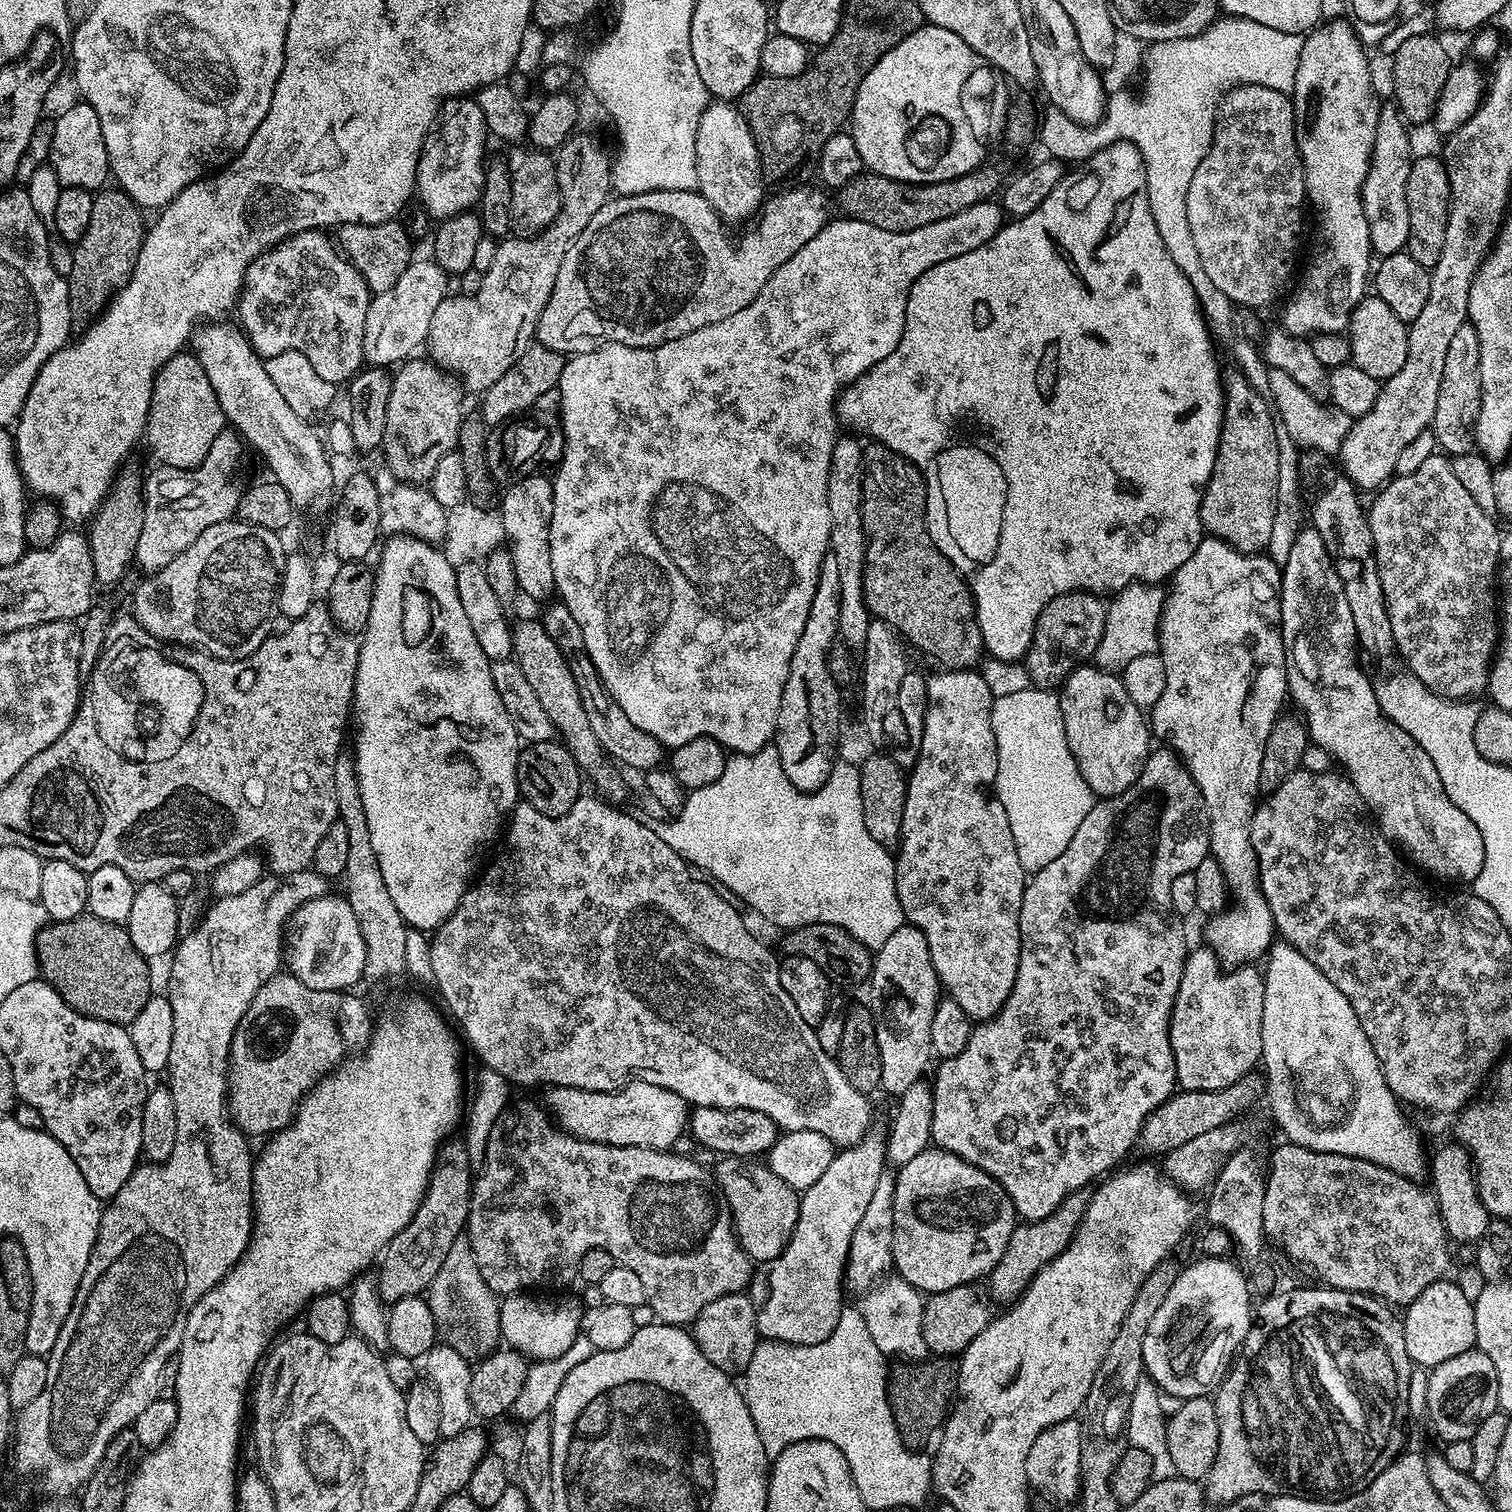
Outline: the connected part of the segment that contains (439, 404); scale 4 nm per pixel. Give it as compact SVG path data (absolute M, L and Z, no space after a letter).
M418 359L402 362L397 367L398 372L393 373L380 450L384 452L387 471L400 481L424 484L432 476L439 459L457 449L464 407L460 382L431 359Z

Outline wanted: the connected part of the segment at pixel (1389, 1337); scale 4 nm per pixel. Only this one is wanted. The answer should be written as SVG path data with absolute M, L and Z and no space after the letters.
M1327 1286L1315 1287L1288 1288L1285 1292L1273 1291L1263 1297L1265 1300L1261 1304L1259 1301L1255 1305L1253 1326L1246 1334L1244 1343L1240 1345L1240 1351L1235 1357L1234 1363L1227 1369L1223 1379L1219 1381L1218 1387L1215 1389L1216 1394L1214 1392L1218 1414L1218 1454L1214 1458L1214 1466L1202 1484L1204 1499L1209 1505L1223 1506L1246 1494L1259 1494L1262 1498L1352 1496L1355 1492L1366 1490L1366 1486L1370 1486L1370 1482L1374 1482L1374 1478L1378 1478L1378 1474L1382 1474L1382 1470L1386 1470L1386 1466L1390 1466L1397 1456L1405 1451L1404 1424L1400 1421L1399 1410L1396 1409L1402 1404L1402 1376L1400 1378L1396 1373L1396 1368L1405 1367L1404 1369L1407 1369L1410 1364L1406 1354L1406 1338L1401 1317L1397 1313L1395 1316L1392 1313L1395 1311L1385 1301L1367 1292L1347 1292Z

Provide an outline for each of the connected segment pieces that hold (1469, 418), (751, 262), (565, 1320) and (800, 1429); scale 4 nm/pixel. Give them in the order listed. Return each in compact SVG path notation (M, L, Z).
M1471 322L1458 326L1450 347L1446 350L1446 367L1442 370L1442 386L1438 386L1438 406L1430 431L1437 445L1449 457L1461 456L1474 448L1474 429L1480 409L1480 347L1478 334Z
M788 186L785 187L788 188L785 192L780 192L777 196L769 195L755 217L756 225L746 229L737 240L728 240L726 230L728 228L725 222L712 209L710 202L697 190L691 192L654 190L646 194L610 198L604 203L602 210L598 210L598 214L594 214L594 218L590 218L586 230L582 230L582 234L578 234L578 238L574 238L570 250L566 250L566 254L562 258L562 266L558 266L558 278L554 282L550 302L546 302L536 323L535 339L550 350L561 354L593 352L594 349L601 348L603 344L621 344L631 348L657 348L660 344L665 344L667 340L682 338L694 330L702 330L702 326L714 326L714 322L722 322L722 318L730 318L730 314L738 314L738 310L746 310L746 306L750 306L750 302L754 302L754 298L758 298L762 286L766 286L766 282L770 282L774 270L778 270L778 266L782 266L782 262L786 262L786 258L790 258L795 252L802 250L802 246L806 246L806 242L810 242L810 238L814 238L814 234L818 234L818 230L822 230L828 223L830 213L828 213L827 206L824 205L823 194L825 195L825 193L819 187L816 187L817 189L808 187L812 186Z
M540 1294L503 1297L500 1300L500 1334L503 1343L536 1362L556 1360L558 1354L570 1350L576 1337L581 1335L586 1314L584 1316L581 1301L576 1300L543 1300Z
M856 1306L845 1307L838 1318L838 1326L834 1326L834 1334L817 1344L784 1344L780 1340L761 1339L754 1350L753 1360L742 1373L742 1391L750 1418L754 1418L754 1426L769 1457L775 1458L779 1452L786 1450L786 1446L803 1440L825 1440L838 1446L844 1454L848 1448L856 1448L852 1440L856 1440L868 1424L880 1424L880 1428L884 1428L884 1424L895 1422L894 1414L888 1416L892 1409L888 1400L888 1364L866 1327L866 1318L862 1318Z

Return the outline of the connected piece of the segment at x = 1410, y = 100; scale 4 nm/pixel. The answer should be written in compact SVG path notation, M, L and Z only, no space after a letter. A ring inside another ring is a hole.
M1427 32L1402 42L1398 50L1392 53L1392 88L1396 98L1395 105L1401 117L1407 123L1426 124L1435 115L1437 100L1440 97L1442 86L1446 84L1449 70L1452 65L1445 46Z

